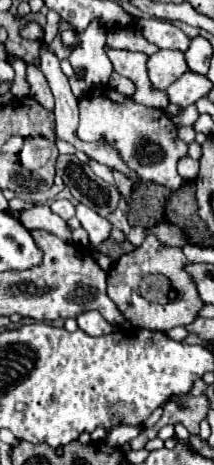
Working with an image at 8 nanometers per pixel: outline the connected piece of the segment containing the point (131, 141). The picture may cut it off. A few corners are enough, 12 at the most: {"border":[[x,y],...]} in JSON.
{"border":[[115,88],[79,98],[77,136],[177,190],[187,144],[165,110]]}

